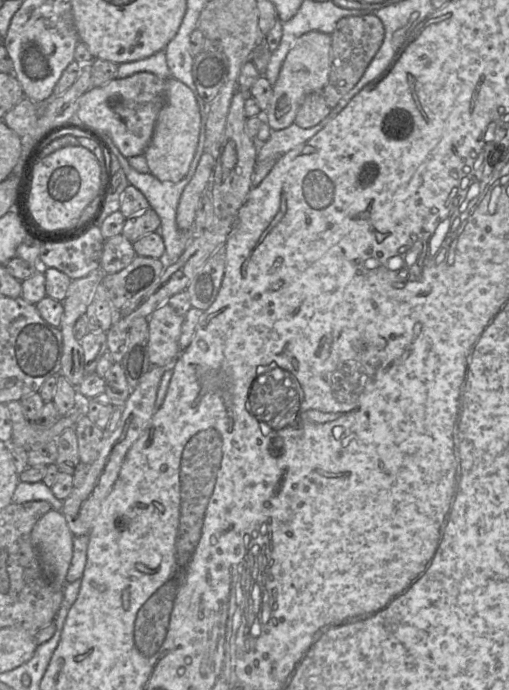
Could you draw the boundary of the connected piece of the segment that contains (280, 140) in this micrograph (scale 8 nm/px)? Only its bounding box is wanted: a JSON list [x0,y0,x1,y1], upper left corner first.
[257,120,326,162]

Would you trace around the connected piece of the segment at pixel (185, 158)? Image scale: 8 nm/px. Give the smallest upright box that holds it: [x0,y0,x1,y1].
[144,78,201,183]

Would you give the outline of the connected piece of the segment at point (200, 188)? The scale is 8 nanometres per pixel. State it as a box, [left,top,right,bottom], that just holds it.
[176,152,214,231]

